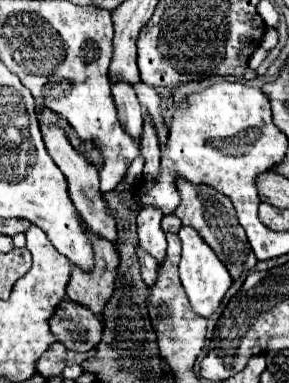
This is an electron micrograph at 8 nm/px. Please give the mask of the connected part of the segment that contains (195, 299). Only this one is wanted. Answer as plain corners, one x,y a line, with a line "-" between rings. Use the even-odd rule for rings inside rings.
182,226
178,233
182,240
182,253
180,260
180,280
188,300
192,304
192,310
204,318
210,318
216,308
220,306
224,294
230,288
230,274
222,272
222,262
218,262
218,256
212,252
208,244
202,242
202,238
190,226

